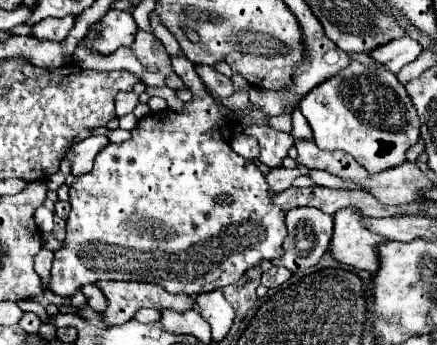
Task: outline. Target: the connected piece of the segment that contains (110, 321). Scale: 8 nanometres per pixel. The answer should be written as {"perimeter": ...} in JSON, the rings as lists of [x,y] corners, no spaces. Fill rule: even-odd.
{"perimeter":[[[186,56],[172,58],[172,68],[194,94],[192,100],[184,104],[184,110],[174,112],[166,108],[162,112],[148,112],[132,128],[130,140],[108,144],[96,156],[92,172],[74,178],[70,186],[72,210],[66,220],[64,244],[54,252],[50,290],[58,296],[72,296],[84,284],[96,282],[108,300],[104,312],[108,326],[120,326],[128,322],[136,310],[148,306],[186,312],[194,308],[194,294],[234,284],[248,268],[258,266],[262,260],[282,256],[282,242],[286,238],[284,212],[272,204],[268,184],[256,164],[230,148],[234,134],[234,122],[228,118],[230,110],[208,94],[194,64]],[[134,216],[138,218],[138,226],[144,224],[144,228],[140,228],[144,232],[134,230]]]}

